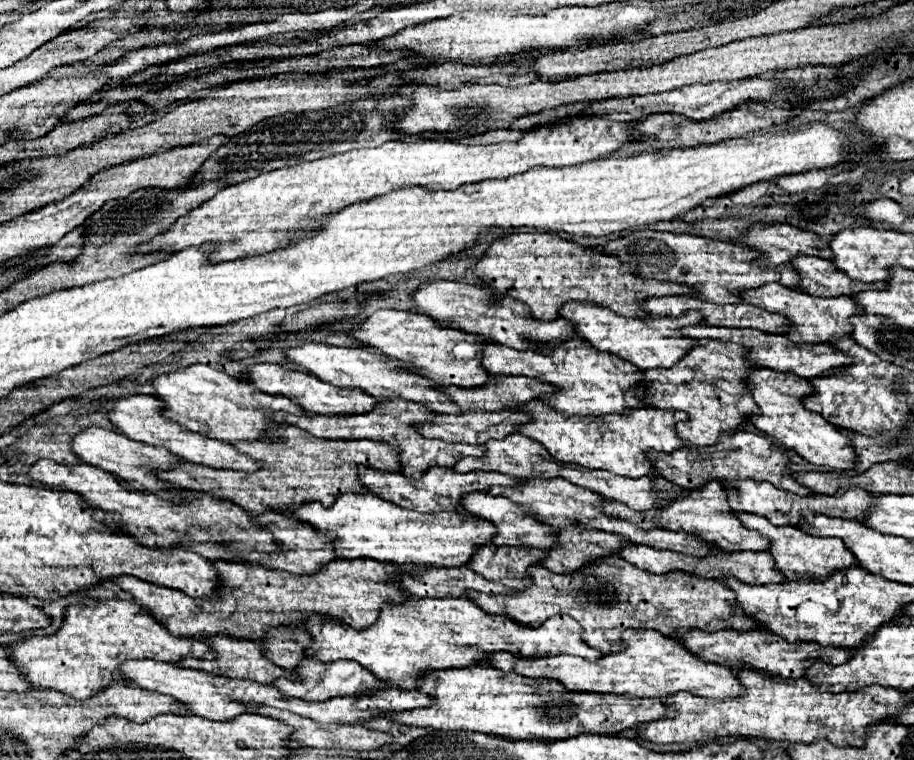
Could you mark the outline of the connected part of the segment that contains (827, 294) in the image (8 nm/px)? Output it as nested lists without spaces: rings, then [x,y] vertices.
[[[801,256],[793,260],[797,272],[801,272],[801,290],[813,296],[823,296],[823,298],[839,298],[839,296],[855,296],[865,290],[885,290],[885,282],[873,282],[873,284],[861,284],[859,280],[851,280],[835,268],[829,260],[821,258],[807,258]]]

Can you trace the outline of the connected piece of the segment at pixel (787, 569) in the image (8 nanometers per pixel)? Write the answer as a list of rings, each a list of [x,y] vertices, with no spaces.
[[[741,512],[741,514],[737,514],[737,518],[749,530],[757,530],[771,540],[769,552],[773,554],[773,558],[777,562],[777,570],[781,574],[785,574],[787,580],[827,580],[833,572],[841,572],[851,566],[857,566],[853,552],[849,552],[849,548],[845,548],[843,540],[811,536],[795,526],[775,526],[769,520],[765,520],[763,516],[755,516],[755,514]]]

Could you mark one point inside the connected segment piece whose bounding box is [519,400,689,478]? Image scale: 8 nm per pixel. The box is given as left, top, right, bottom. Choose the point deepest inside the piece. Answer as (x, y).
(618, 443)

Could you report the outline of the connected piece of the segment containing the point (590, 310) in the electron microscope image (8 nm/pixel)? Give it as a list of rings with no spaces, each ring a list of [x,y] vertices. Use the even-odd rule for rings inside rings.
[[[569,302],[561,308],[561,316],[571,320],[577,328],[577,336],[589,340],[597,350],[611,352],[631,364],[635,364],[641,370],[651,368],[671,368],[675,362],[679,362],[693,346],[697,346],[697,340],[683,336],[681,328],[695,326],[703,322],[701,312],[687,312],[679,318],[625,318],[615,314],[609,308],[595,306],[595,304],[581,304],[581,302]]]

